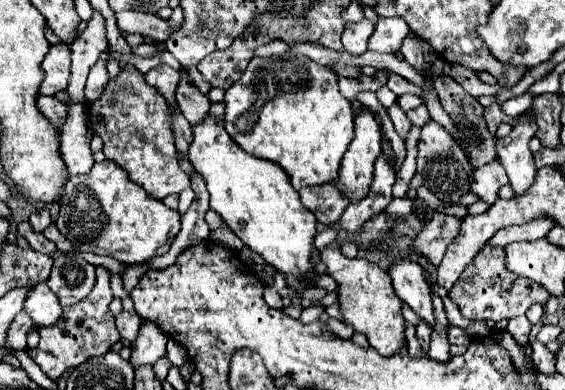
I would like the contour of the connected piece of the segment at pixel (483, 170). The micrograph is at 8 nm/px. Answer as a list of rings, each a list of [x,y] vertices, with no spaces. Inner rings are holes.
[[[492,160],[490,164],[484,164],[474,170],[472,192],[490,204],[494,204],[494,200],[498,198],[498,190],[504,184],[508,184],[508,176],[506,176],[506,170],[502,168],[500,160]]]

